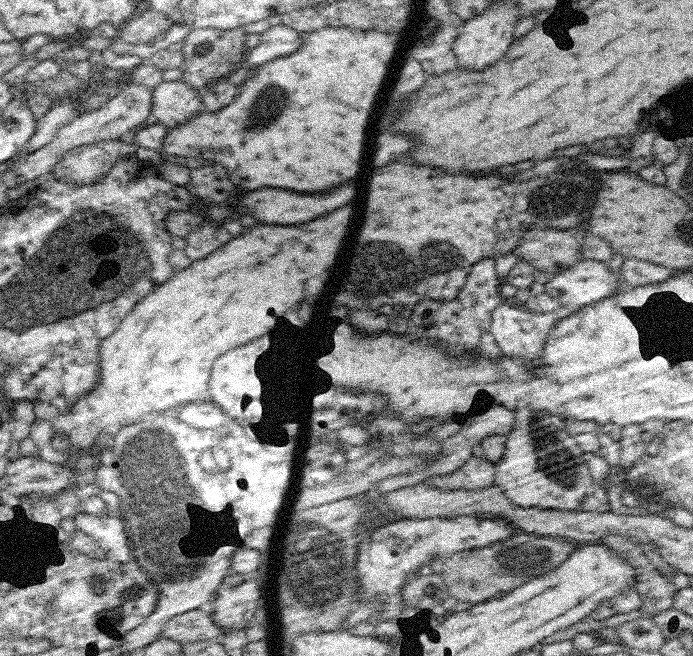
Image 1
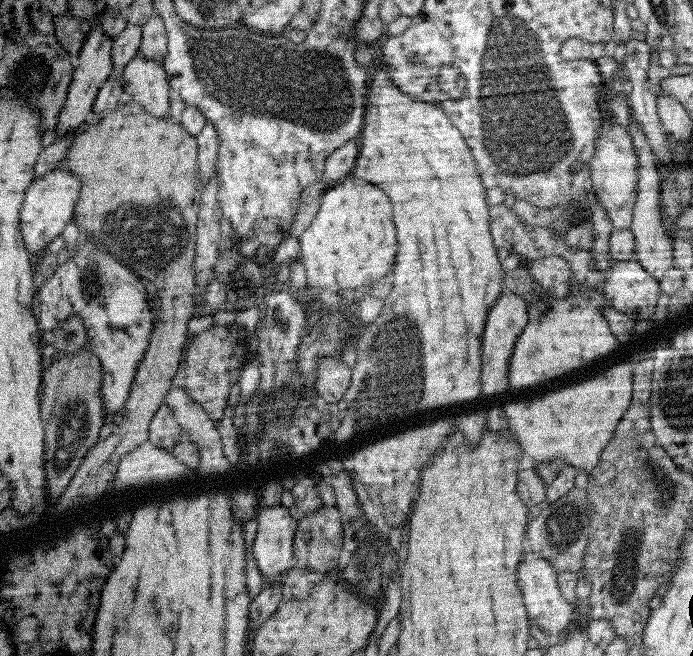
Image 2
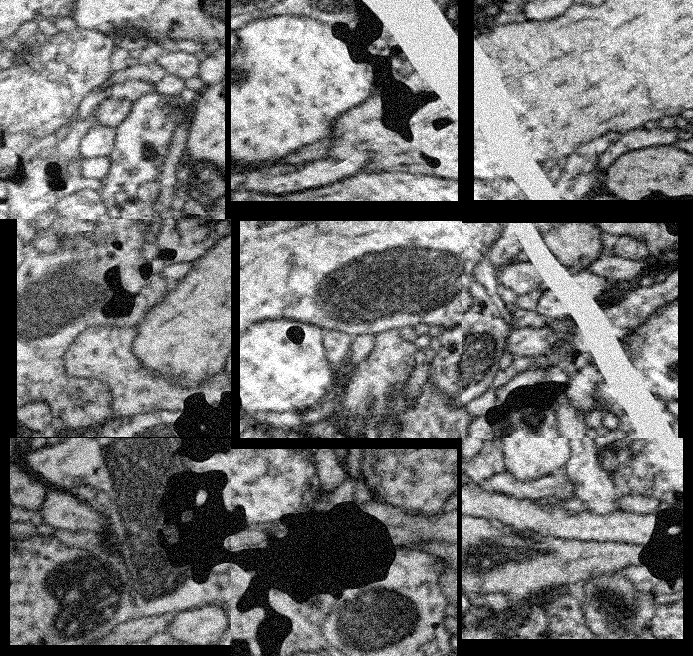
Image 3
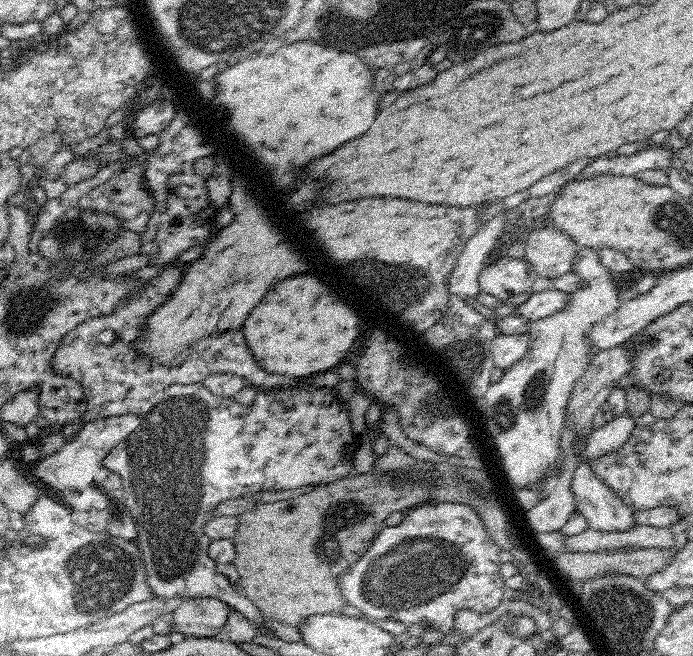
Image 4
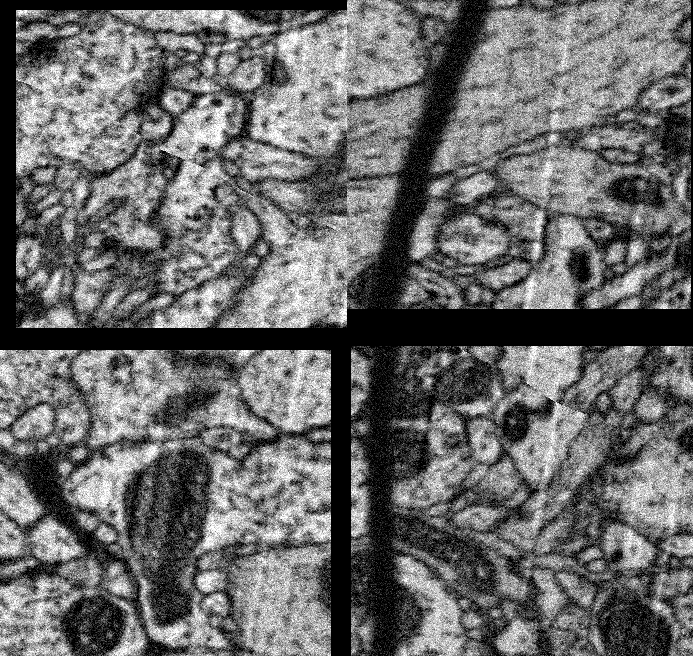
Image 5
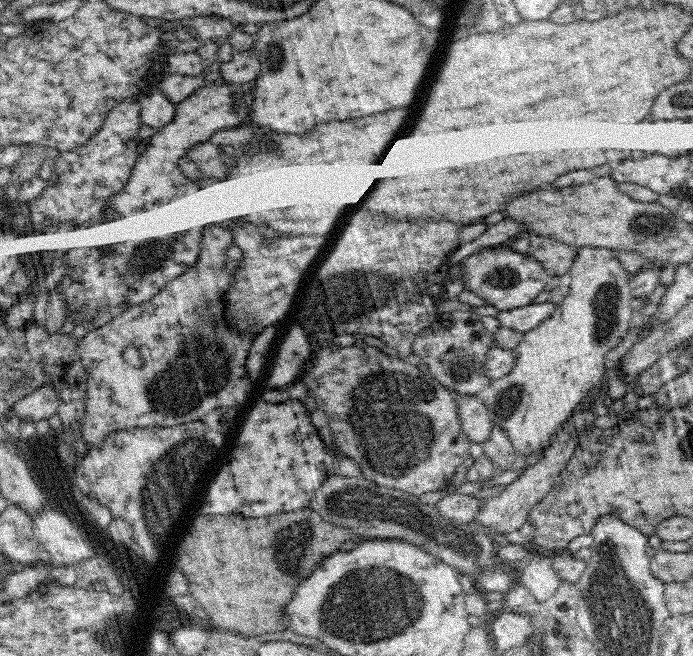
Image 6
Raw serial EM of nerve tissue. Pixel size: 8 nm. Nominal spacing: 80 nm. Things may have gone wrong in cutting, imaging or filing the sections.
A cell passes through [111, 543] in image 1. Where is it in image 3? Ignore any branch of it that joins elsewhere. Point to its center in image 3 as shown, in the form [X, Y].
[61, 510]

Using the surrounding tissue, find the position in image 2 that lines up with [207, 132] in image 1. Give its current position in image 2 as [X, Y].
[600, 299]

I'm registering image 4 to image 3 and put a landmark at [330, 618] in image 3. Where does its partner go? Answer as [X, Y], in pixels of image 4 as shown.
[361, 577]

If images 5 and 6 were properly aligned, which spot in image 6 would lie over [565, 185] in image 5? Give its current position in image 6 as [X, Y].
[595, 222]

